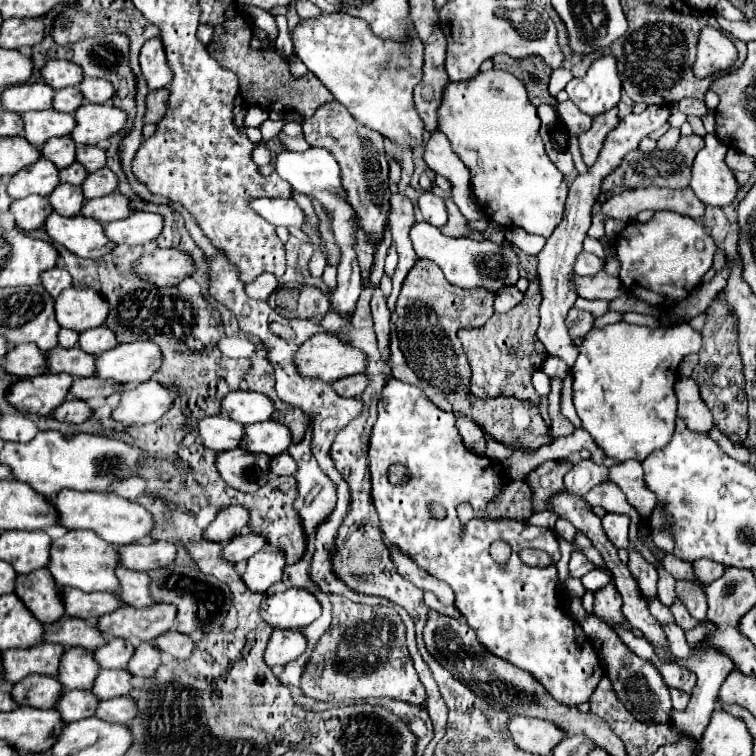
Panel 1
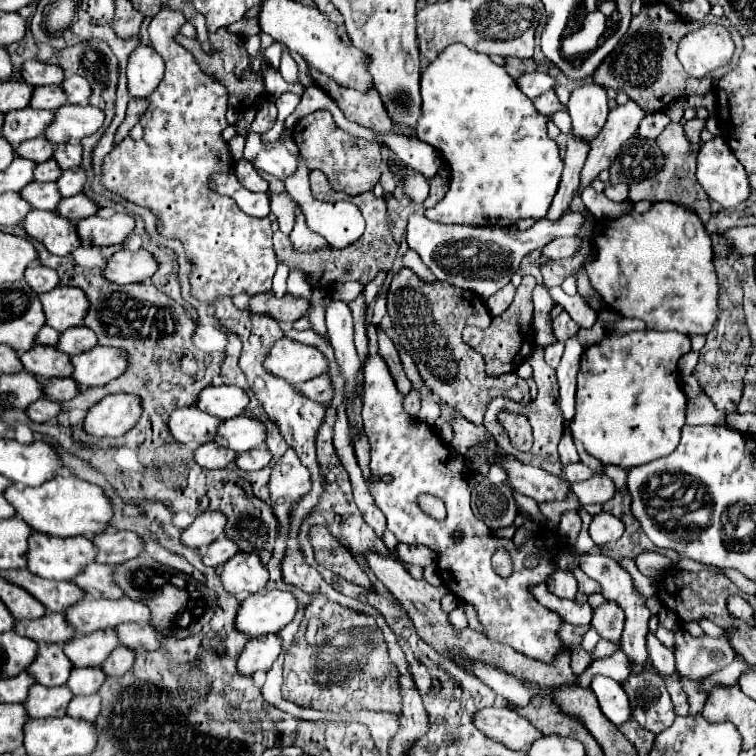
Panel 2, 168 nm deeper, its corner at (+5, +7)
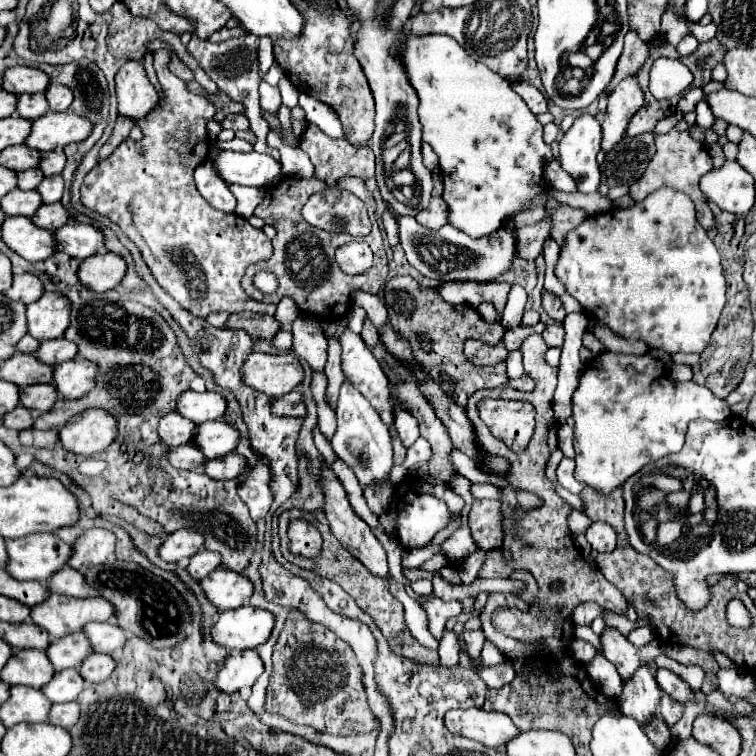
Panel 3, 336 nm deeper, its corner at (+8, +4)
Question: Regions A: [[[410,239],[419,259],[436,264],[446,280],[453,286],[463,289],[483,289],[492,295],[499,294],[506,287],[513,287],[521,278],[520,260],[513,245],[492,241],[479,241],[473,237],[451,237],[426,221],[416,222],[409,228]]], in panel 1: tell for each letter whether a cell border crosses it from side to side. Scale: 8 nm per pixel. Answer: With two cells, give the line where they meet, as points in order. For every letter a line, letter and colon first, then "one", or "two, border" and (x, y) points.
A: one

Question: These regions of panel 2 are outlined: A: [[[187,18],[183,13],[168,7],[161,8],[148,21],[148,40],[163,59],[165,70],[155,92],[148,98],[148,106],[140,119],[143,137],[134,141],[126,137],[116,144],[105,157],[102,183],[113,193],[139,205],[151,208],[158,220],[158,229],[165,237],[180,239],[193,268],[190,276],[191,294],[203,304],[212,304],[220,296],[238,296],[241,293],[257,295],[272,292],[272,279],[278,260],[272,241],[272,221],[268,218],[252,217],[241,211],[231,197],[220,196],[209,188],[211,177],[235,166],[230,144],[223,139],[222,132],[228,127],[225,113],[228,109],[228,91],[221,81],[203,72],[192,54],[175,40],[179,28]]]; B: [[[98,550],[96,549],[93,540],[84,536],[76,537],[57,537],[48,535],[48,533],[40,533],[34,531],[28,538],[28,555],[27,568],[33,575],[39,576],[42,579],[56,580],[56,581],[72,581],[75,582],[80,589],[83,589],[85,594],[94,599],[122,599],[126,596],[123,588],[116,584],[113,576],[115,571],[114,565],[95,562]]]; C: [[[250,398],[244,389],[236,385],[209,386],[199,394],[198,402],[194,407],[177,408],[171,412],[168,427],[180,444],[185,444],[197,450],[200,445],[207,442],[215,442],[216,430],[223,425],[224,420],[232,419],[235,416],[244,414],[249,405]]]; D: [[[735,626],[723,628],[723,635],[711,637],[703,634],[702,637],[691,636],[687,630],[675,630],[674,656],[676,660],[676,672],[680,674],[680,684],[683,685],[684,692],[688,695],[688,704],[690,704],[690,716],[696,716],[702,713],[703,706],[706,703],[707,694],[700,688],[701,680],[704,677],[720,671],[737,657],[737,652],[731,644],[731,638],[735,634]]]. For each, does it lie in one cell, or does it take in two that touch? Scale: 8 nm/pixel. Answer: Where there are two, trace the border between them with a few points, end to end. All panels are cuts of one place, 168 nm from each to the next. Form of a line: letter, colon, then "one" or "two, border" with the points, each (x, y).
A: one
B: two, border (94, 562), (89, 563), (74, 578), (74, 581)
C: two, border (196, 406), (204, 412), (223, 420)
D: one

